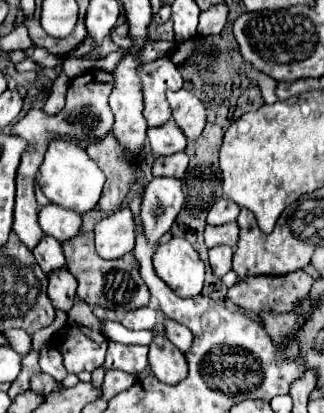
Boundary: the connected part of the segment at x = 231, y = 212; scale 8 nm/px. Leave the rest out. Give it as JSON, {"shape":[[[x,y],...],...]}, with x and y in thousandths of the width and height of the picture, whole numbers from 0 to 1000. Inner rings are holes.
{"shape":[[[682,479],[657,494],[657,504],[645,508],[645,523],[639,523],[639,538],[651,547],[682,547],[682,542],[701,542],[701,538],[725,538],[731,523],[738,523],[738,499],[719,494],[713,484],[701,479]]]}

